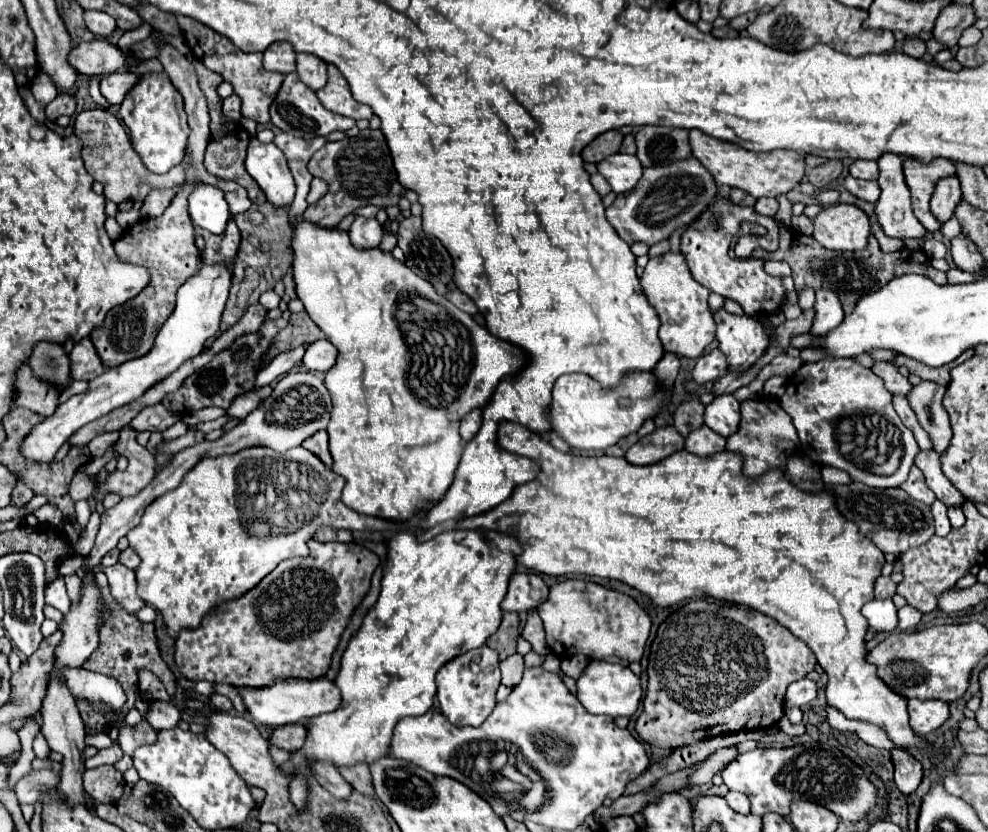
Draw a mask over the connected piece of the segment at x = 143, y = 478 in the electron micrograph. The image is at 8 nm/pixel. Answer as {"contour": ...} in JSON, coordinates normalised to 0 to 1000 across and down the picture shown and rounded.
{"contour":[[[126,513],[121,518],[121,528],[117,535],[117,544],[130,549],[130,564],[128,566],[115,566],[107,573],[105,583],[97,590],[111,590],[111,593],[123,593],[123,595],[138,595],[142,593],[156,573],[160,556],[154,544],[150,544],[148,537],[138,532],[138,518],[132,513]]]}

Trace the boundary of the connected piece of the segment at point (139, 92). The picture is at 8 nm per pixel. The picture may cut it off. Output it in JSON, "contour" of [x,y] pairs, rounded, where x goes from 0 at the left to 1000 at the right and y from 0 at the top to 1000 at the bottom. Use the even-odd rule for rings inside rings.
{"contour":[[[148,88],[140,100],[128,112],[121,138],[132,155],[132,169],[136,181],[142,186],[144,196],[154,208],[170,208],[176,198],[186,191],[186,177],[190,167],[190,145],[186,136],[184,114],[176,107],[168,88]]]}

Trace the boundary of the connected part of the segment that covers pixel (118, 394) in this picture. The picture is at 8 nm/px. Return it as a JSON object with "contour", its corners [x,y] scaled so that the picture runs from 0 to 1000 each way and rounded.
{"contour":[[[204,316],[202,326],[180,347],[178,371],[162,395],[152,427],[146,427],[144,431],[136,431],[132,436],[123,436],[123,441],[115,441],[111,446],[105,446],[101,453],[93,456],[89,460],[87,472],[71,477],[67,484],[59,489],[59,494],[53,501],[45,504],[45,508],[34,513],[34,518],[22,532],[22,547],[32,554],[51,556],[55,552],[55,544],[63,537],[63,532],[83,511],[111,496],[117,489],[132,484],[134,480],[140,480],[150,465],[178,446],[184,439],[184,434],[200,427],[206,419],[206,410],[221,403],[223,398],[223,381],[231,359],[233,343],[235,326],[227,316]]]}

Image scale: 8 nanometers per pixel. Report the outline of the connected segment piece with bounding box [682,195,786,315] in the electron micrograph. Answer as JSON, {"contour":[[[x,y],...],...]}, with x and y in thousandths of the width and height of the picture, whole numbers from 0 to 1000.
{"contour":[[[725,234],[723,244],[711,256],[700,273],[690,282],[690,304],[696,311],[700,333],[713,343],[717,350],[731,355],[733,359],[745,362],[755,379],[781,379],[791,371],[791,362],[796,355],[796,347],[791,343],[791,335],[781,333],[773,326],[773,311],[747,311],[739,309],[739,290],[747,280],[747,273],[751,266],[769,268],[777,275],[783,275],[785,268],[779,261],[767,258],[761,249],[749,249],[733,237]]]}

